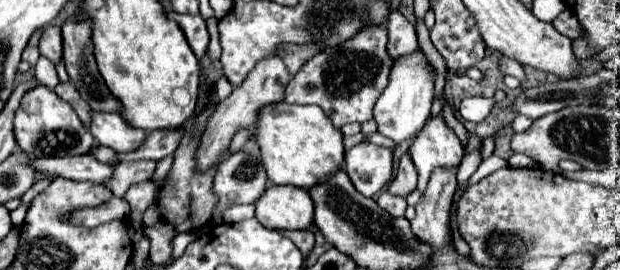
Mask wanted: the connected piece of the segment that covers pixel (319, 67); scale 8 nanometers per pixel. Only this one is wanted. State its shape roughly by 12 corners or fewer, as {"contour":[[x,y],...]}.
{"contour":[[371,24],[311,58],[285,102],[373,120],[395,60]]}

